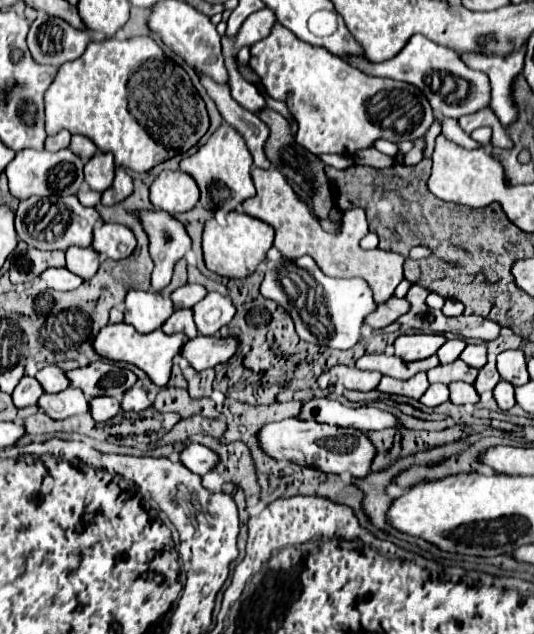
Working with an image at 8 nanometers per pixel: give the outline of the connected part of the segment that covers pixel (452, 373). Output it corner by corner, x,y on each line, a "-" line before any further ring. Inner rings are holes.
456,359
454,363
448,365
438,365
434,369
428,371
428,381
430,383
444,383
450,385
454,381
466,381
466,383
474,383
478,375
478,369
468,367
464,361

